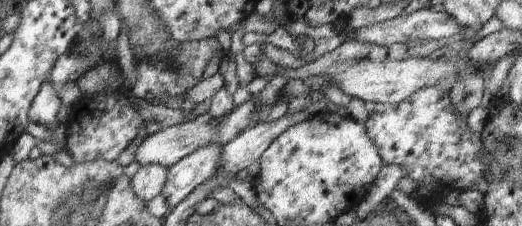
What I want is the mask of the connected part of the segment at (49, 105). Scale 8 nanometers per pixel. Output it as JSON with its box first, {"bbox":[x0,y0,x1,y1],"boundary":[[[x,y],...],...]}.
{"bbox":[28,80,60,127],"boundary":[[[46,80],[40,86],[38,93],[32,100],[28,110],[28,119],[34,120],[44,127],[50,127],[54,124],[60,125],[56,119],[58,110],[60,109],[60,99],[57,95],[57,87],[54,86],[49,80]]]}

